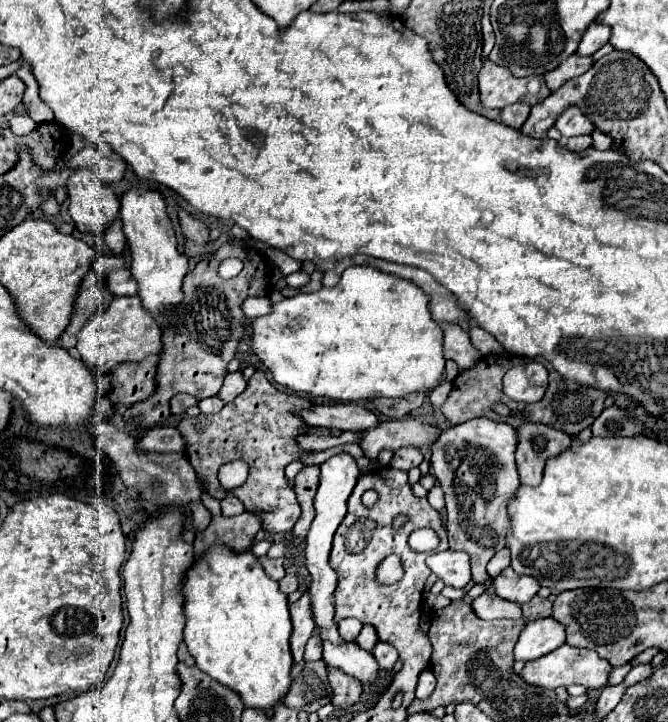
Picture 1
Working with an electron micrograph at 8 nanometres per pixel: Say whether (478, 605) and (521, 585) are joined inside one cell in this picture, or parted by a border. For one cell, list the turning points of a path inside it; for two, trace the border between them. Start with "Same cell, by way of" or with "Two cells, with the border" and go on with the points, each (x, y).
Two cells, with the border (490, 585), (492, 589), (494, 589), (495, 594), (499, 596), (499, 598), (521, 605)

